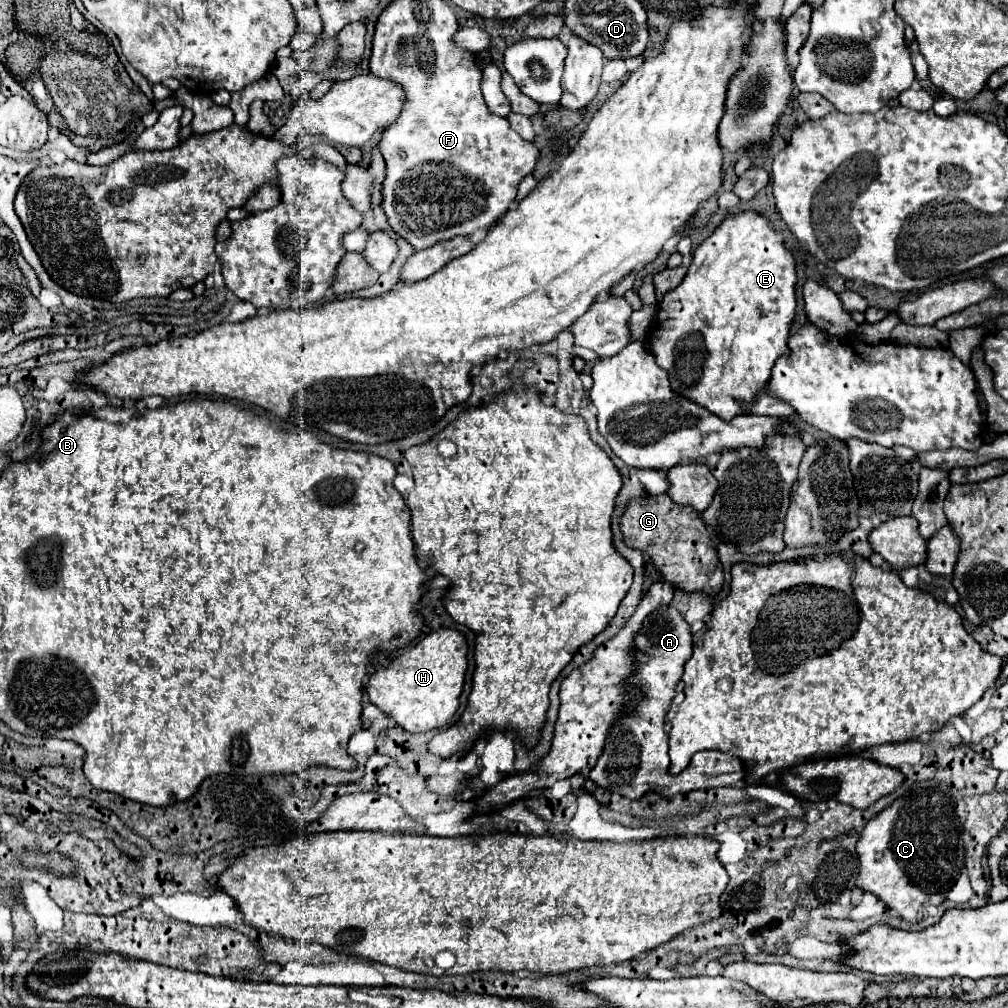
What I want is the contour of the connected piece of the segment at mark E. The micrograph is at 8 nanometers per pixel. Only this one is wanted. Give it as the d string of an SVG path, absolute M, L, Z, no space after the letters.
M756 212L732 214L732 216L728 216L728 218L716 228L716 232L714 232L708 240L704 240L704 242L696 248L694 260L692 260L692 264L690 264L690 268L688 268L686 278L680 282L680 286L676 286L674 290L670 290L670 292L664 294L664 298L660 300L656 318L654 318L654 322L652 322L652 326L650 326L648 334L646 334L644 344L646 344L648 352L656 358L656 364L668 372L670 388L672 388L678 396L682 396L682 398L686 398L686 400L690 400L690 402L694 402L694 404L698 404L698 406L710 410L712 414L716 414L718 418L722 418L722 420L728 422L728 420L732 420L734 416L748 414L744 404L752 404L752 402L758 398L758 394L766 388L766 384L768 384L768 380L770 380L770 376L772 376L772 366L774 366L774 362L776 362L780 356L786 356L786 354L790 352L790 348L788 348L788 336L790 336L790 326L792 326L792 322L794 322L794 312L796 312L794 286L796 286L796 264L794 264L792 254L784 248L782 236L766 222L766 218L762 218L762 216L756 214Z

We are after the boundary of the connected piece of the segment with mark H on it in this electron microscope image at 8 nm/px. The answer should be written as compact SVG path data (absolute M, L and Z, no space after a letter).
M438 628L416 646L396 656L384 670L370 676L366 694L374 706L386 712L408 732L430 732L444 728L460 706L464 674L468 668L466 640L458 630Z

